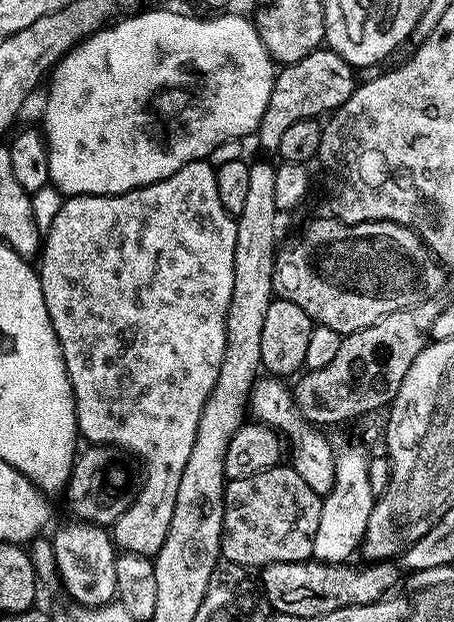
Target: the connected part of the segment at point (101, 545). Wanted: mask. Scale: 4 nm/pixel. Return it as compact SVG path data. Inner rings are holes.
M69 522L51 536L53 560L57 563L60 583L65 583L69 596L81 606L100 606L110 603L117 596L115 586L115 551L112 535L102 525Z

